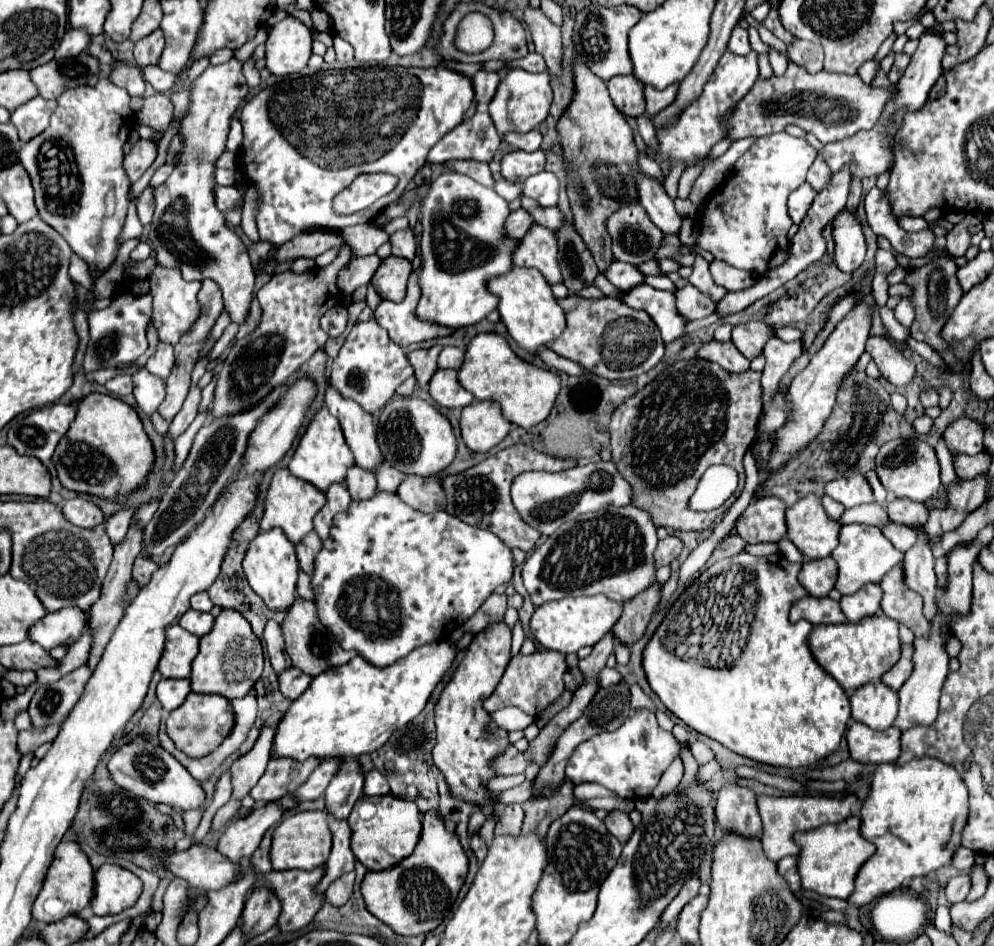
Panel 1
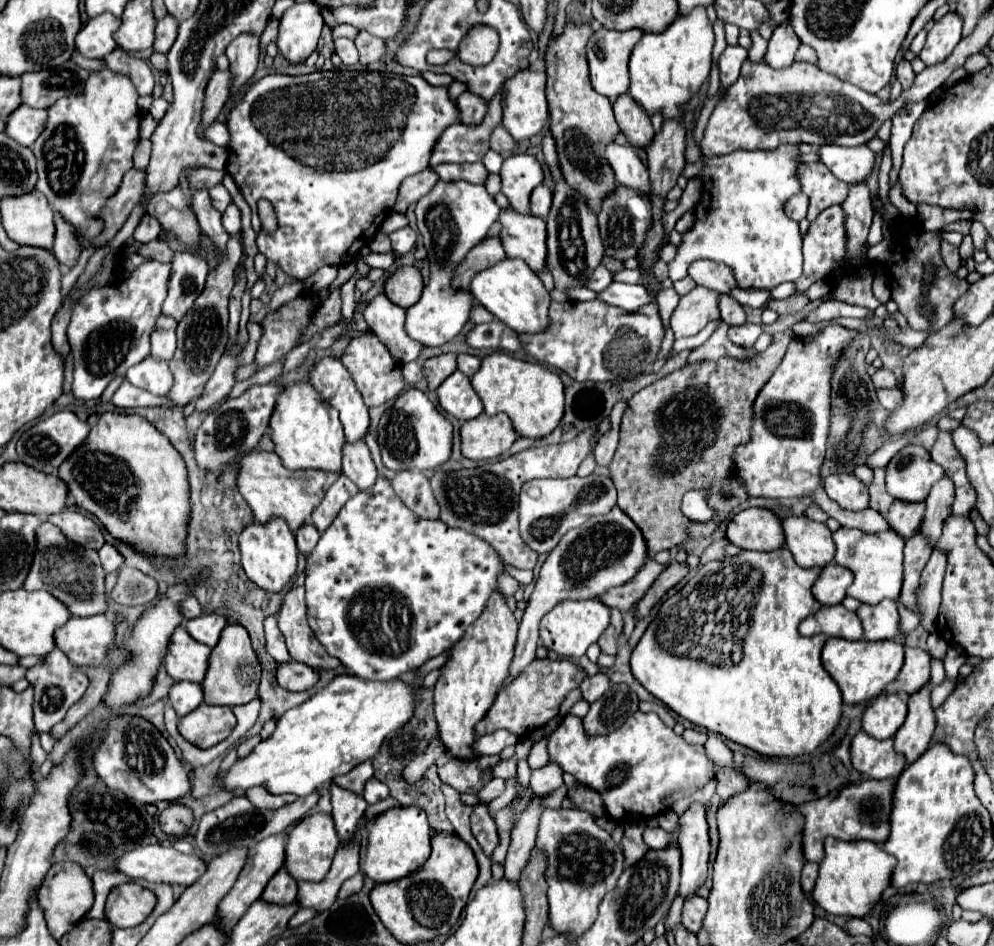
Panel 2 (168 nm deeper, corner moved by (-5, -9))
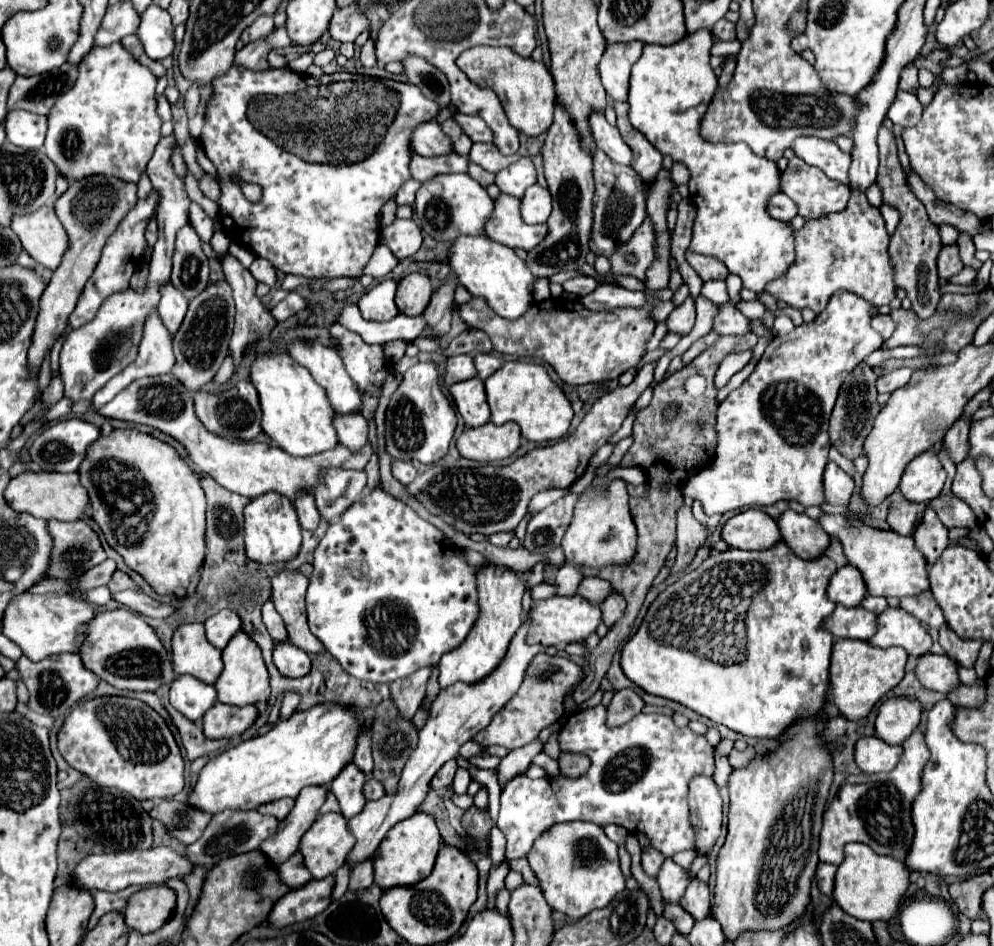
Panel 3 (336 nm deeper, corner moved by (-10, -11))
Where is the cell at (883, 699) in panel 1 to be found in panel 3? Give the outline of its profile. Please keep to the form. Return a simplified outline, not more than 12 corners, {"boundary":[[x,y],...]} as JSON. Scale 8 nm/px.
{"boundary":[[887,698],[875,734],[901,744],[919,726],[917,700]]}

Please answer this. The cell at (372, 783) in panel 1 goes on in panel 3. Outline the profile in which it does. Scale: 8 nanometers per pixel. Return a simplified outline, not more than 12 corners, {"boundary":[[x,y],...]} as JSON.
{"boundary":[[367,778],[363,792],[367,800],[385,796],[383,784]]}

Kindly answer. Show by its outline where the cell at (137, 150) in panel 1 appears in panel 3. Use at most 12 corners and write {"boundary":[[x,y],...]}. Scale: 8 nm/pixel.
{"boundary":[[91,176],[55,202],[69,248],[53,272],[29,368],[67,328],[137,184]]}

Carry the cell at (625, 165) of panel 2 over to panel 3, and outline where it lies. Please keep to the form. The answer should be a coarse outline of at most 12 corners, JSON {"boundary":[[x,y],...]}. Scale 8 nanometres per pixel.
{"boundary":[[595,112],[589,124],[599,150],[617,164],[631,164],[619,130]]}

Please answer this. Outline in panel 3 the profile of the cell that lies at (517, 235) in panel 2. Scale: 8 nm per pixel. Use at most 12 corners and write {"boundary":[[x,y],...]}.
{"boundary":[[501,194],[485,236],[529,252],[547,224],[525,224],[521,200]]}

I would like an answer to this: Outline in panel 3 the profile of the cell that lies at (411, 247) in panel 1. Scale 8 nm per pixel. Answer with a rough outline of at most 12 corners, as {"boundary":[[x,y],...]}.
{"boundary":[[397,220],[381,230],[381,242],[403,260],[421,246],[413,220]]}

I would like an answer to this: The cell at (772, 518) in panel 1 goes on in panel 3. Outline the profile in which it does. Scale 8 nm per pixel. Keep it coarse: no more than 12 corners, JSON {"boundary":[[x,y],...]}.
{"boundary":[[745,510],[727,520],[731,548],[765,550],[781,540],[769,514]]}

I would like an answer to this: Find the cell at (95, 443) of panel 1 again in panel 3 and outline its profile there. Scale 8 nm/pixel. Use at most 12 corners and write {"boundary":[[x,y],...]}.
{"boundary":[[119,428],[79,468],[105,540],[159,594],[205,556],[205,494]]}

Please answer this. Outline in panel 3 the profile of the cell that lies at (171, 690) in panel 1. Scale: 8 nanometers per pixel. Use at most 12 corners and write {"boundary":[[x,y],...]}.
{"boundary":[[193,676],[171,684],[171,704],[199,720],[217,700],[211,684]]}

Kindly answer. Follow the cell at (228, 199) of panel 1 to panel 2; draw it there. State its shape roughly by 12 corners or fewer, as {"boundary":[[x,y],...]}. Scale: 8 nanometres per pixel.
{"boundary":[[222,184],[208,190],[212,206],[224,212],[232,202],[228,190]]}

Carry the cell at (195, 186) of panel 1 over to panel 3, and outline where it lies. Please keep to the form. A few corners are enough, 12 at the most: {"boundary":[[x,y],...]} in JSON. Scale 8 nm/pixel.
{"boundary":[[261,16],[241,34],[241,42],[269,36],[273,18]]}

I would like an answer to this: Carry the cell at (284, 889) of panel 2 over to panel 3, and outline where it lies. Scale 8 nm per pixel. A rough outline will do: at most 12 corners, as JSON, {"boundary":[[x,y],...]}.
{"boundary":[[295,852],[279,866],[279,878],[289,890],[311,880],[303,856]]}

